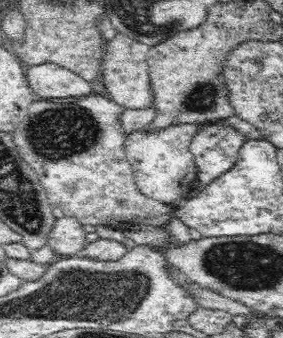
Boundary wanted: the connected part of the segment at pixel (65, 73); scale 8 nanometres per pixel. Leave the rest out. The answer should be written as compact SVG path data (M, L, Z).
M53 62L26 66L24 72L29 87L39 98L67 99L92 93L92 85L88 80L70 68Z

